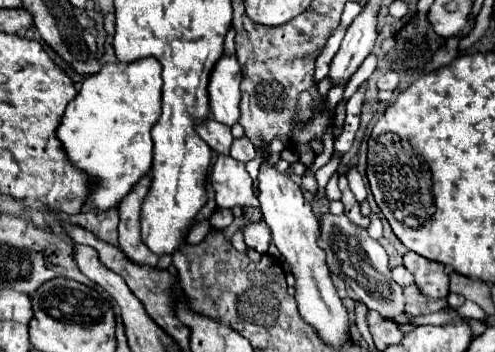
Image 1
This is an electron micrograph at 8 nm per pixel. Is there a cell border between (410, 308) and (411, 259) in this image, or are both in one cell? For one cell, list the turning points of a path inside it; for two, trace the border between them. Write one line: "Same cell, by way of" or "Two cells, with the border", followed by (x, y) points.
Two cells, with the border (414, 284), (415, 286), (418, 286), (420, 293), (422, 293), (422, 295), (426, 296), (427, 298), (447, 298)

